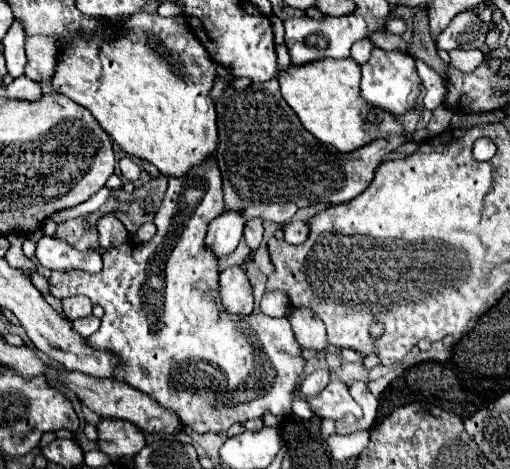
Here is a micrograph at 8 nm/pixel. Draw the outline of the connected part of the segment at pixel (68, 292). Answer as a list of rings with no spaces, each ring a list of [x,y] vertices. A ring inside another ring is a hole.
[[[209,158],[203,166],[193,168],[187,176],[169,178],[165,200],[155,214],[157,234],[149,242],[117,244],[103,254],[103,270],[99,274],[87,274],[83,270],[51,272],[49,292],[59,300],[81,294],[93,304],[103,306],[105,316],[101,328],[89,336],[89,342],[95,348],[109,348],[123,360],[123,368],[117,368],[115,372],[117,380],[131,384],[133,388],[155,398],[163,408],[177,412],[183,424],[193,432],[225,432],[231,424],[261,418],[265,412],[287,416],[295,396],[307,400],[319,418],[343,418],[355,406],[345,382],[333,380],[313,398],[301,394],[299,376],[305,368],[305,358],[301,356],[301,346],[297,344],[285,316],[271,318],[263,312],[229,316],[229,312],[219,312],[219,306],[211,294],[217,290],[217,258],[213,252],[209,252],[209,248],[205,248],[205,234],[209,222],[223,214],[223,210],[225,202],[221,174],[213,158]]]

